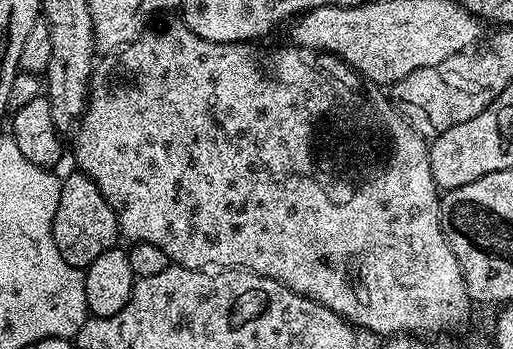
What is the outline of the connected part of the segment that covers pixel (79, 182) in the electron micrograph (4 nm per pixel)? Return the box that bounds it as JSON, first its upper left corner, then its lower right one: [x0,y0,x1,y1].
[53,171,120,270]

